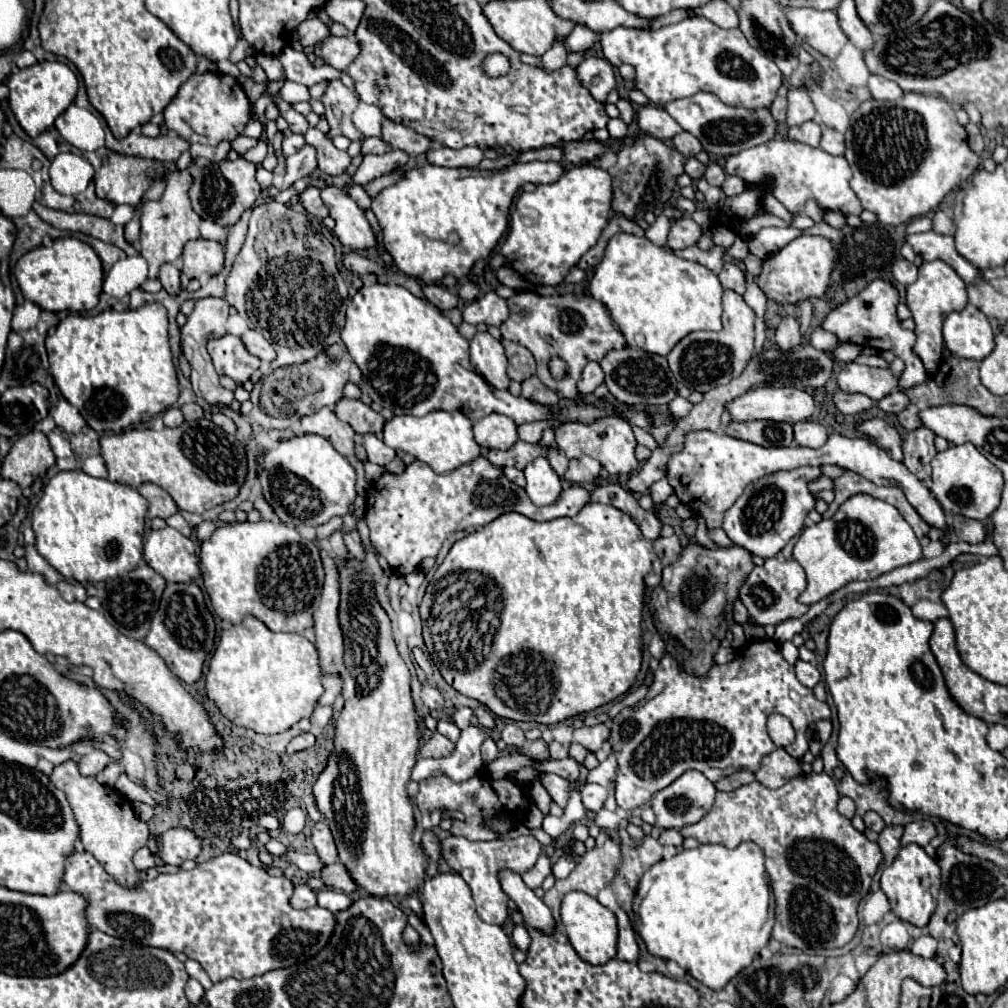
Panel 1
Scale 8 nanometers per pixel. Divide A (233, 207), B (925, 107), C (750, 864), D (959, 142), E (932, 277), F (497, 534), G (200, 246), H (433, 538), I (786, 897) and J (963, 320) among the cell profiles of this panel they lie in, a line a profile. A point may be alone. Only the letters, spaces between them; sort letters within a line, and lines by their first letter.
A
B D
C
E
F
G
H
I
J

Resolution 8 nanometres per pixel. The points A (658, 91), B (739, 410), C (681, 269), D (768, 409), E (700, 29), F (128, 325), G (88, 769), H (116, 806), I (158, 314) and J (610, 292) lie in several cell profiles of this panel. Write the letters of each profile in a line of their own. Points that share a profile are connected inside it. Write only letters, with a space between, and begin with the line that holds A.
A E
B D
C J
F I
G
H

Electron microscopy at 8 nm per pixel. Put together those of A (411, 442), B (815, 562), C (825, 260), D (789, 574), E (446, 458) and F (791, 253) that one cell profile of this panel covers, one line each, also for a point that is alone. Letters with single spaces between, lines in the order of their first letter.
A E
B
C F
D

